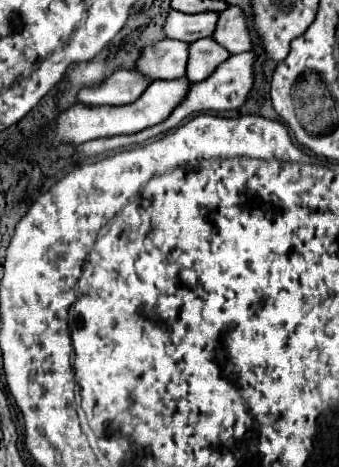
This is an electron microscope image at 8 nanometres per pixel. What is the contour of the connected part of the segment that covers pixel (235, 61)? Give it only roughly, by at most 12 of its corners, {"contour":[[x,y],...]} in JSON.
{"contour":[[253,52],[229,56],[167,120],[75,148],[81,158],[141,144],[197,112],[237,110],[253,86]]}

